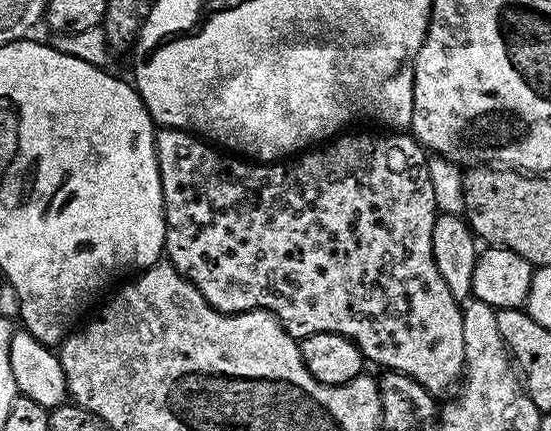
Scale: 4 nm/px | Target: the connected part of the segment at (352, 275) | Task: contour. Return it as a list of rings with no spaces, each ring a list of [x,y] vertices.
[[[160,128],[155,134],[155,154],[157,155],[157,167],[159,168],[161,191],[163,192],[163,214],[165,215],[165,223],[167,224],[165,243],[163,244],[166,260],[170,261],[171,266],[173,266],[182,277],[189,279],[189,283],[193,283],[193,287],[197,287],[197,291],[201,291],[201,295],[205,295],[207,302],[217,311],[221,311],[222,313],[247,313],[250,309],[265,309],[282,323],[283,330],[288,335],[296,339],[302,339],[309,335],[317,335],[318,333],[345,335],[363,352],[364,358],[366,358],[370,364],[372,361],[375,365],[384,365],[382,367],[384,370],[409,375],[413,379],[417,379],[417,383],[424,385],[432,395],[447,393],[451,388],[454,390],[456,386],[460,384],[461,378],[465,373],[465,331],[463,330],[463,310],[461,308],[461,302],[455,298],[453,291],[449,291],[449,287],[445,287],[445,279],[441,279],[441,271],[437,271],[437,263],[433,263],[433,223],[437,216],[437,210],[434,201],[433,184],[429,177],[429,167],[427,166],[427,160],[429,158],[428,150],[424,149],[423,146],[415,140],[414,136],[407,131],[383,132],[384,134],[351,132],[352,131],[344,132],[342,135],[328,140],[322,147],[315,147],[310,151],[300,152],[294,159],[284,159],[278,163],[252,163],[250,160],[240,159],[238,156],[228,155],[226,152],[220,151],[214,144],[200,139],[194,133],[188,133],[186,129]]]

